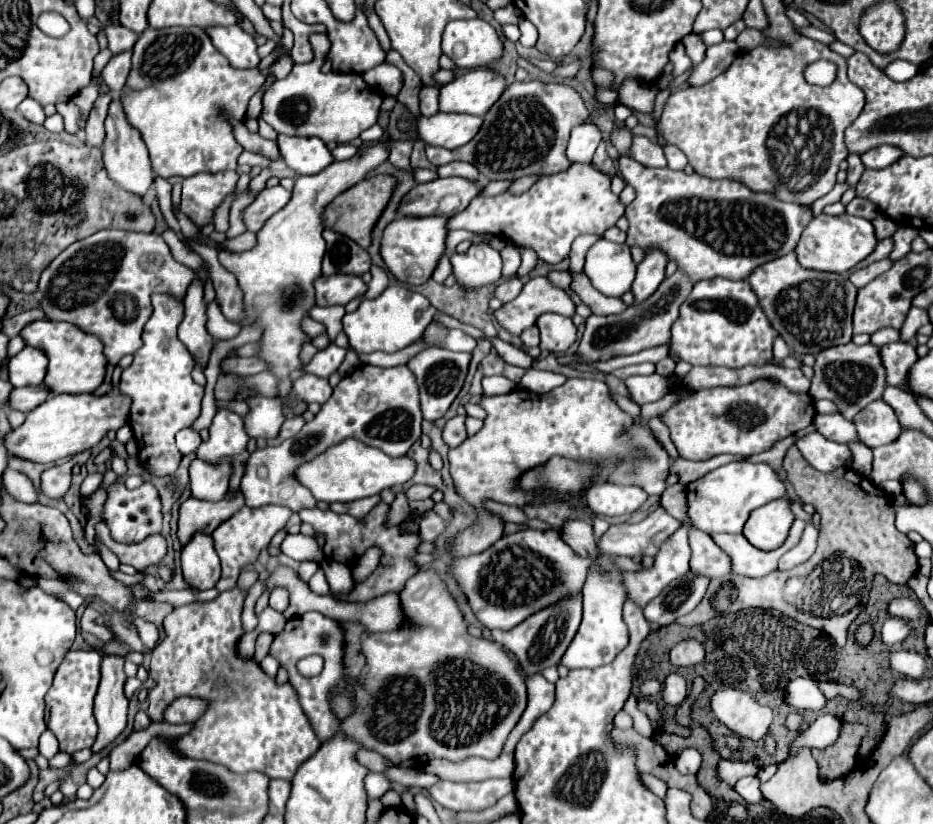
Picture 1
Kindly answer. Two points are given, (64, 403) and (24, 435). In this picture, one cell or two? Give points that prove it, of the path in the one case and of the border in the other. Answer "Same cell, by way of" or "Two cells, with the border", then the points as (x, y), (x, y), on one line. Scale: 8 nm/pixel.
Same cell, by way of (50, 426)

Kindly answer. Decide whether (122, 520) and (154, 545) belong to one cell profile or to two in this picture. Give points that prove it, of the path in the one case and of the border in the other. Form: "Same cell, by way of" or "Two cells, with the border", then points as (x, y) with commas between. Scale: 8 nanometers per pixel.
Two cells, with the border (102, 522), (109, 527), (111, 536), (117, 542), (123, 544), (138, 544), (146, 539), (147, 536), (160, 533)

